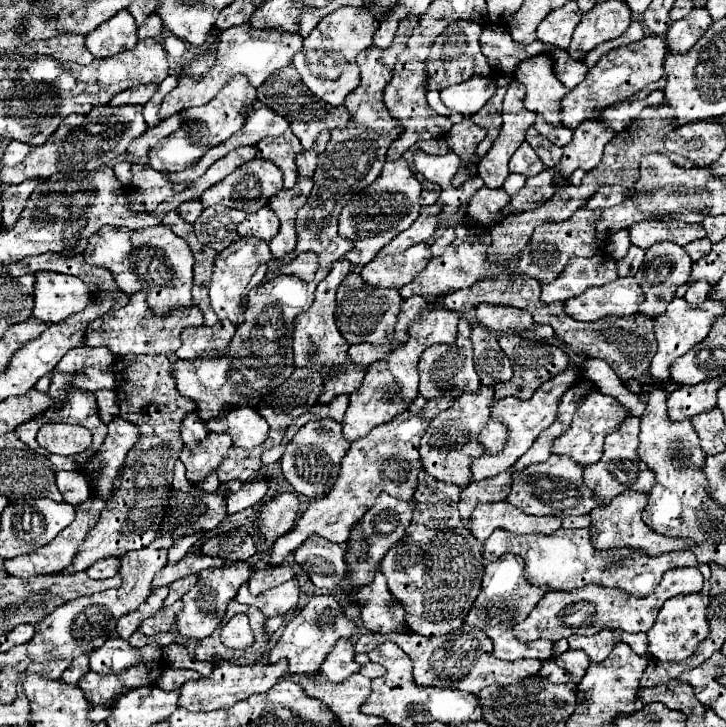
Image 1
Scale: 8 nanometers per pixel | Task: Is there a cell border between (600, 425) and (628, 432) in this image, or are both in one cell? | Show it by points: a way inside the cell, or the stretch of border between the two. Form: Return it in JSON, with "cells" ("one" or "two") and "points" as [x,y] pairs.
{"cells":"two","points":[[583,469],[600,461],[600,458],[603,456],[606,436],[619,428],[626,414]]}

